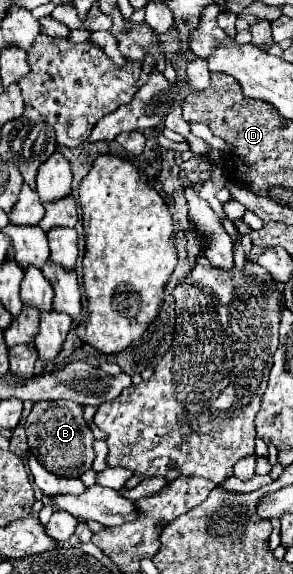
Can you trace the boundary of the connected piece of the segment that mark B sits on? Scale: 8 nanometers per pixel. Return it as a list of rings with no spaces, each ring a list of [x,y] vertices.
[[[38,401],[26,417],[24,427],[30,451],[50,473],[60,477],[80,477],[84,471],[90,469],[96,453],[94,437],[84,421],[82,405],[74,401]]]

